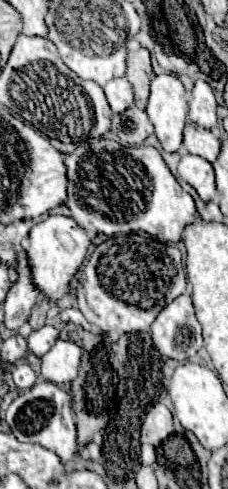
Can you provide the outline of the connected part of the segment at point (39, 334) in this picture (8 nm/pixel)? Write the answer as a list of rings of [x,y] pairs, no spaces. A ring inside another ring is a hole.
[[[42,326],[28,336],[28,350],[42,358],[58,340],[58,330],[54,326]]]

